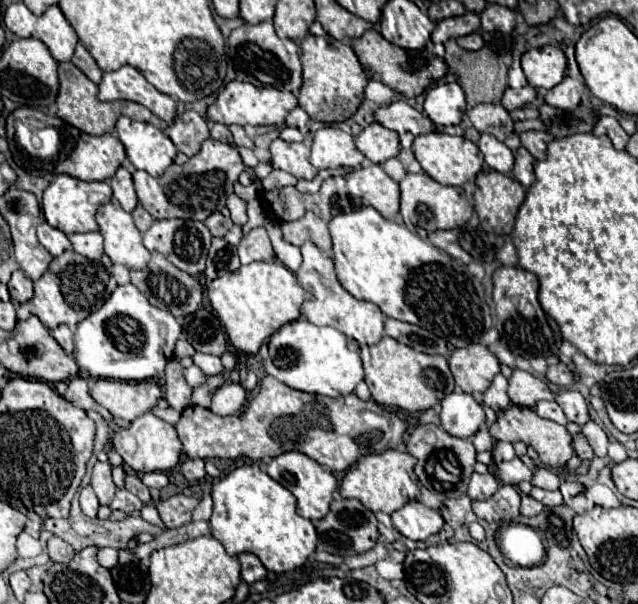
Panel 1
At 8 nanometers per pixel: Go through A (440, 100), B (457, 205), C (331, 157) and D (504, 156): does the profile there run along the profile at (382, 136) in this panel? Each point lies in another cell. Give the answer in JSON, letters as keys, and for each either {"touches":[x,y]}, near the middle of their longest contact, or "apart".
{"A":"apart","B":{"touches":[392,157]},"C":{"touches":[359,149]},"D":"apart"}

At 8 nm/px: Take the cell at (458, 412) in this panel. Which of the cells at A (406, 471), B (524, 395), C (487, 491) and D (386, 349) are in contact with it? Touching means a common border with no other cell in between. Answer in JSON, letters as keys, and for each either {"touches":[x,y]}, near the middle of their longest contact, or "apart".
{"A":"apart","B":"apart","C":"apart","D":{"touches":[445,396]}}

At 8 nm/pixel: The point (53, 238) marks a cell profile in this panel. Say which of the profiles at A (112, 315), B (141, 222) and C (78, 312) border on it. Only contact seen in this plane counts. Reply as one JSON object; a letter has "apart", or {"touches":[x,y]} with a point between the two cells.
{"A":"apart","B":"apart","C":{"touches":[62,252]}}

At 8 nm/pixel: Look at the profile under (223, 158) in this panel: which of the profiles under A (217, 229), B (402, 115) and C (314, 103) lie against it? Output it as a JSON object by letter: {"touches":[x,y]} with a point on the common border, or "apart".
{"A":{"touches":[211,214]},"B":"apart","C":"apart"}

